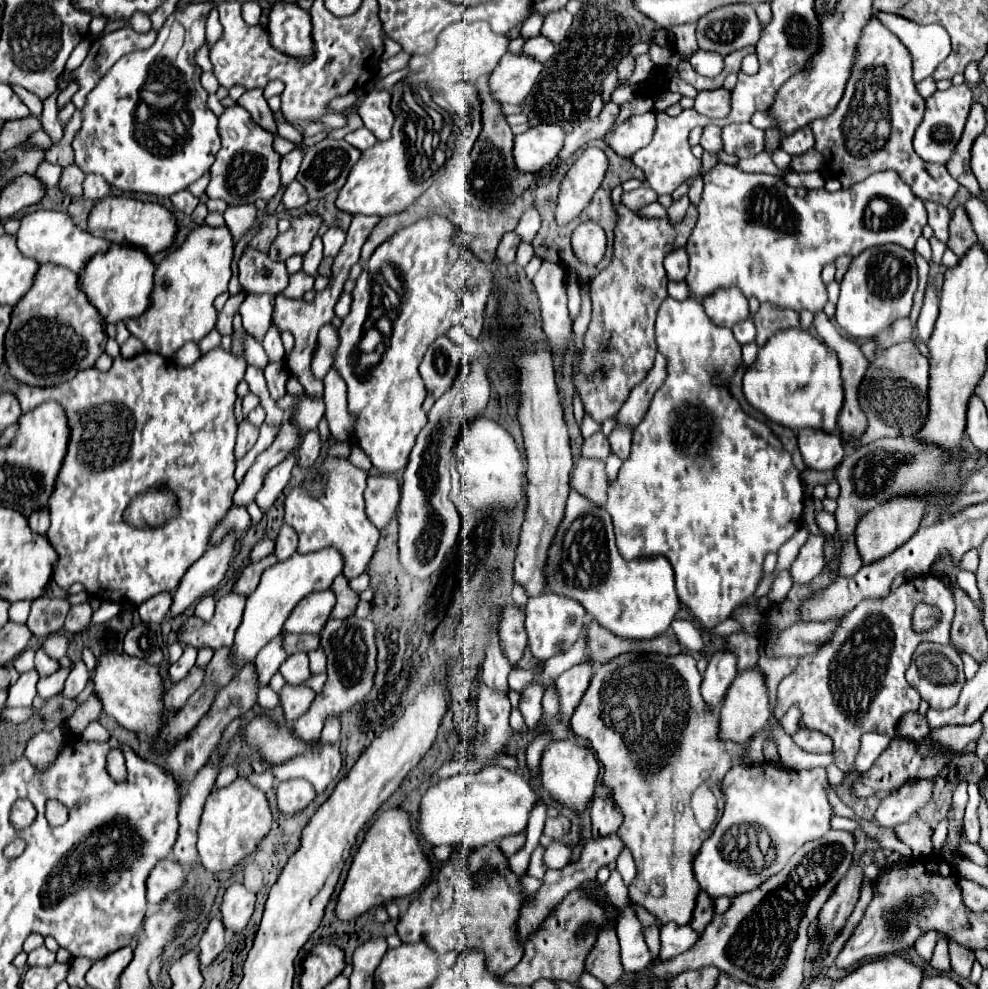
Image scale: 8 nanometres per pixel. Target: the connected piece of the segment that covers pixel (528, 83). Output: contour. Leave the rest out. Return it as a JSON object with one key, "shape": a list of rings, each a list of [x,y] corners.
{"shape":[[[505,54],[489,76],[491,96],[499,104],[521,104],[535,84],[543,64],[521,54]]]}

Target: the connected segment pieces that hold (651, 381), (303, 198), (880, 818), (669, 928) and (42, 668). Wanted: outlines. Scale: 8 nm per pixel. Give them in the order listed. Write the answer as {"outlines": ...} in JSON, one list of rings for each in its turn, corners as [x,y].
{"outlines":[[[[655,356],[655,364],[649,370],[649,374],[645,376],[645,380],[641,384],[637,384],[629,398],[623,402],[619,414],[617,414],[617,424],[615,428],[635,428],[639,424],[639,420],[643,418],[643,414],[649,408],[649,402],[655,394],[655,390],[663,384],[665,380],[665,360],[663,356]]],[[[293,180],[293,182],[287,186],[281,202],[283,202],[283,206],[285,206],[287,210],[299,208],[299,206],[307,204],[307,192],[305,192],[305,188],[303,188],[297,180]]],[[[919,780],[917,786],[909,786],[909,784],[901,786],[897,792],[881,800],[879,808],[873,814],[873,822],[889,828],[907,822],[929,800],[931,788],[933,788],[931,780]]],[[[675,922],[663,924],[661,926],[661,950],[659,950],[659,958],[661,960],[669,960],[681,952],[685,952],[687,948],[691,948],[697,942],[697,932],[691,930],[689,924],[679,926]]],[[[39,648],[37,654],[35,654],[35,668],[39,672],[39,676],[47,676],[47,674],[53,674],[55,670],[59,670],[59,662],[53,660],[45,648]]]]}

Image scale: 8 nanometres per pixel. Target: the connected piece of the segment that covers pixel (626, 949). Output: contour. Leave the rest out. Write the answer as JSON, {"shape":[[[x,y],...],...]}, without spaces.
{"shape":[[[619,908],[621,916],[617,920],[617,938],[621,946],[621,964],[625,972],[641,972],[651,962],[651,952],[641,934],[641,922],[631,908]]]}

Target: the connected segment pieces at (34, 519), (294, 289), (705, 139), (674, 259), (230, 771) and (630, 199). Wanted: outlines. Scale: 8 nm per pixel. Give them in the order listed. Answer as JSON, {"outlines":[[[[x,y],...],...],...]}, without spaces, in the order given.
{"outlines":[[[[43,508],[43,510],[39,510],[39,512],[33,512],[33,514],[29,516],[29,528],[31,528],[33,532],[37,532],[39,536],[45,536],[45,532],[47,532],[47,528],[49,528],[49,512],[47,512],[47,508]]],[[[297,272],[297,274],[291,274],[289,276],[289,286],[287,286],[287,292],[283,292],[283,296],[287,298],[301,298],[307,290],[313,288],[313,282],[315,278],[305,274],[305,272]]],[[[705,126],[701,136],[701,146],[709,152],[722,150],[721,128],[719,126]]],[[[681,248],[681,250],[675,250],[671,252],[667,258],[665,258],[665,270],[667,270],[667,276],[669,280],[675,280],[675,282],[681,282],[685,280],[687,276],[687,252]]],[[[233,766],[221,768],[221,772],[219,772],[219,776],[217,776],[217,782],[215,782],[215,786],[213,786],[213,792],[219,790],[219,788],[223,788],[223,786],[227,786],[227,784],[231,784],[231,782],[237,778],[237,774],[239,774],[239,770],[233,768]]],[[[643,184],[641,188],[631,190],[631,192],[625,192],[625,194],[621,196],[621,202],[623,202],[629,210],[633,210],[633,212],[637,212],[639,208],[643,208],[643,206],[655,202],[655,200],[657,200],[657,194],[655,194],[655,190],[653,190],[649,184]]]]}

